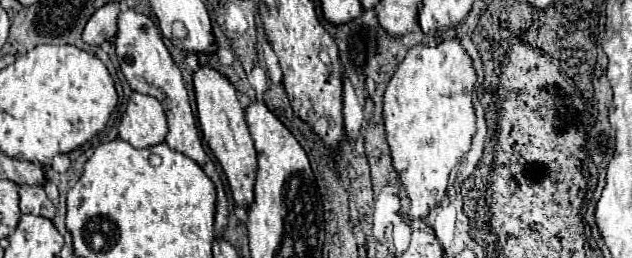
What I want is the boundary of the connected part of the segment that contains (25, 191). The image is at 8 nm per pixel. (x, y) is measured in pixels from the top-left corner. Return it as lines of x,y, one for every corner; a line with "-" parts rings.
20,185
20,211
46,219
54,219
56,213
56,209
52,207
52,203
44,193
44,187
30,187
30,185

